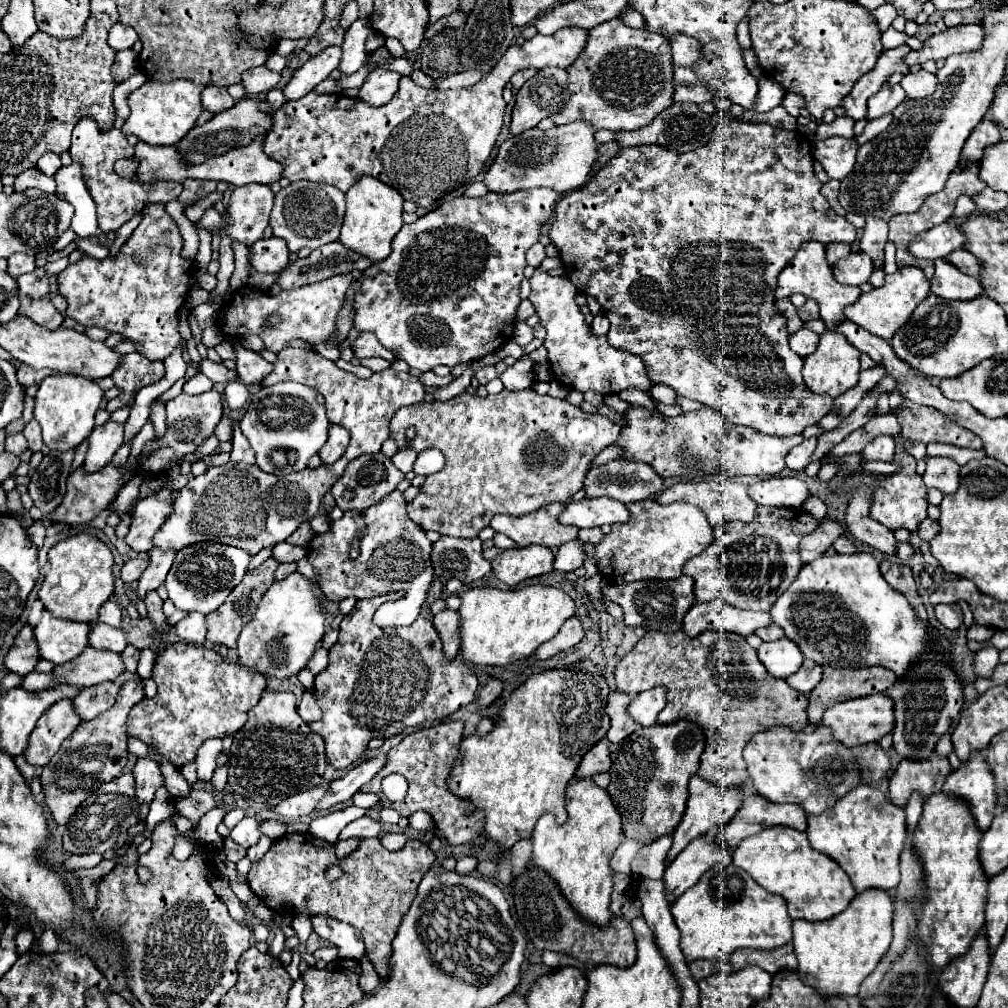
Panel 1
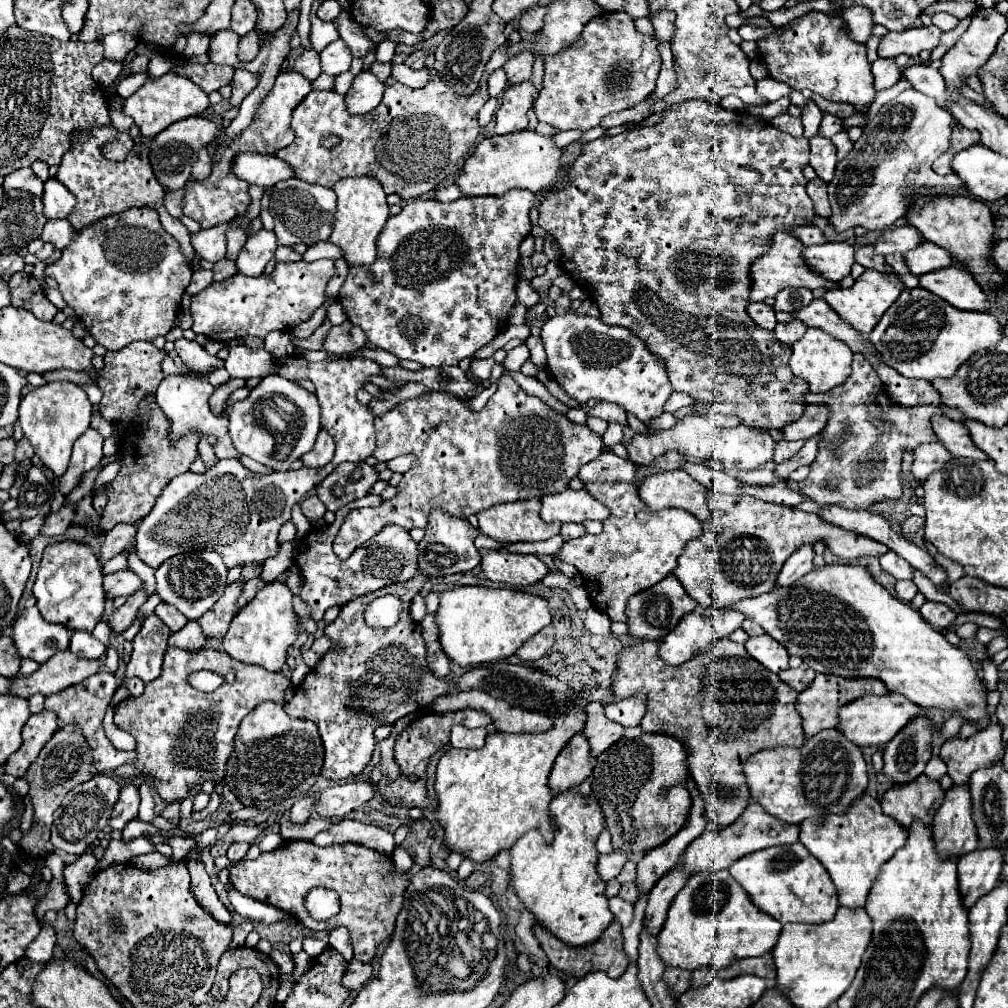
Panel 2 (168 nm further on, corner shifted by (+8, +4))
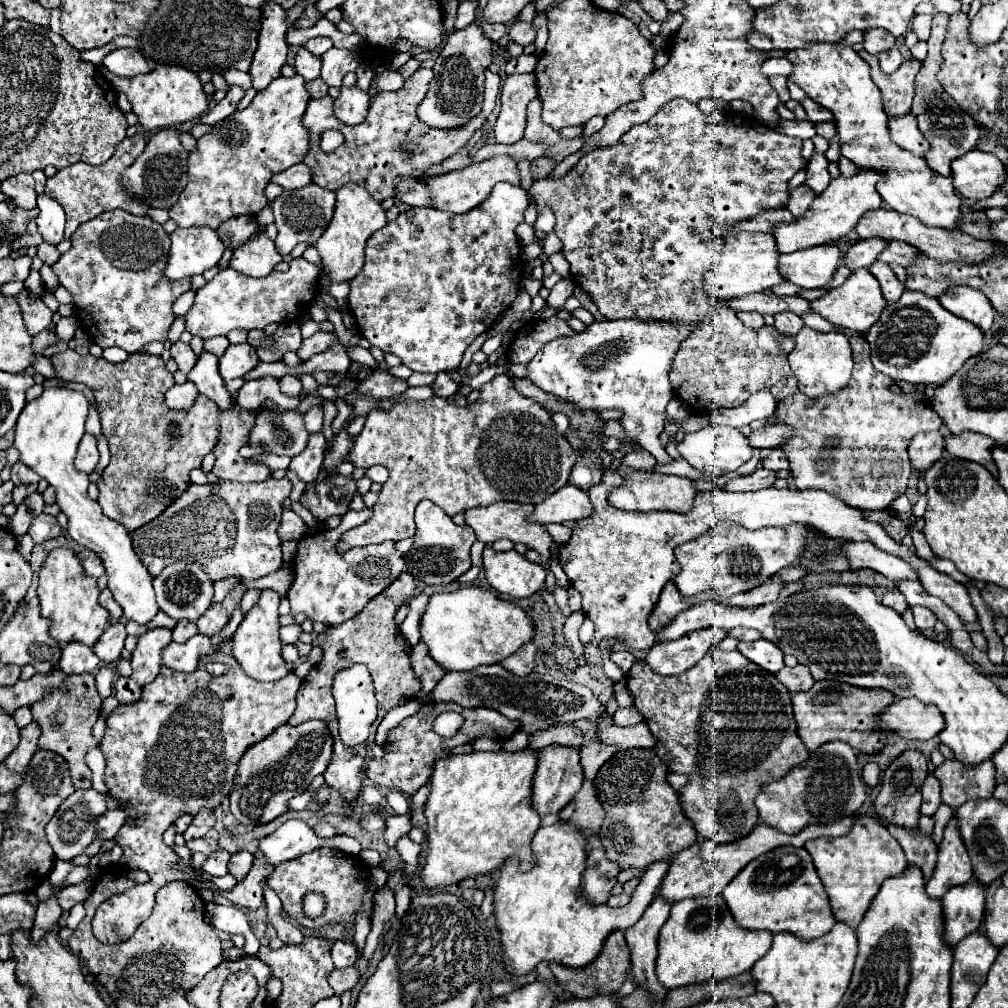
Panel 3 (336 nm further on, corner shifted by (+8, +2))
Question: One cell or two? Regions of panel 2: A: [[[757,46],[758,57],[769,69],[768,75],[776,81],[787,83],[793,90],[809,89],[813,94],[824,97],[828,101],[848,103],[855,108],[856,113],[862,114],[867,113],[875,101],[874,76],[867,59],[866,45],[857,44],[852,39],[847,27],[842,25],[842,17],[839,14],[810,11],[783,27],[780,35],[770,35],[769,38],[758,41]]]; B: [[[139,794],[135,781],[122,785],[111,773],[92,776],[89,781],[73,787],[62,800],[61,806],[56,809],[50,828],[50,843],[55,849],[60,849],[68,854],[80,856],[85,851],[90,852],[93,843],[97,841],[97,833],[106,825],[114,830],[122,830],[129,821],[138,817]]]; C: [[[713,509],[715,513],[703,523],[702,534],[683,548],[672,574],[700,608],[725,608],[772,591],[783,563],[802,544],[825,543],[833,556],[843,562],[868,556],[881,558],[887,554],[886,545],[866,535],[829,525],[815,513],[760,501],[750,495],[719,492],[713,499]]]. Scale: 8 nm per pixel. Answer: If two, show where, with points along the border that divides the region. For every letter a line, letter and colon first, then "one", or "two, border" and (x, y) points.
A: one
B: two, border (122, 785), (119, 790), (118, 799), (112, 806), (108, 824)
C: one

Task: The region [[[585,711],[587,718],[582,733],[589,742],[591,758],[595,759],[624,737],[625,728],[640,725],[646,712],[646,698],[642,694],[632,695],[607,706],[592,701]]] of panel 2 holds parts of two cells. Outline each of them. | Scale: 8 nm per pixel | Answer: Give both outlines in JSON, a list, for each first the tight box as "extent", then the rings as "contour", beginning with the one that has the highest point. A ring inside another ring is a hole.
[{"extent":[604,695,646,728],"contour":[[[632,695],[631,698],[615,700],[604,706],[604,713],[610,721],[619,723],[623,728],[640,725],[646,712],[646,698],[644,695]]]},{"extent":[582,702,625,759],"contour":[[[601,702],[588,703],[585,711],[587,718],[582,733],[589,742],[591,758],[595,759],[624,737],[625,728],[609,720]]]}]

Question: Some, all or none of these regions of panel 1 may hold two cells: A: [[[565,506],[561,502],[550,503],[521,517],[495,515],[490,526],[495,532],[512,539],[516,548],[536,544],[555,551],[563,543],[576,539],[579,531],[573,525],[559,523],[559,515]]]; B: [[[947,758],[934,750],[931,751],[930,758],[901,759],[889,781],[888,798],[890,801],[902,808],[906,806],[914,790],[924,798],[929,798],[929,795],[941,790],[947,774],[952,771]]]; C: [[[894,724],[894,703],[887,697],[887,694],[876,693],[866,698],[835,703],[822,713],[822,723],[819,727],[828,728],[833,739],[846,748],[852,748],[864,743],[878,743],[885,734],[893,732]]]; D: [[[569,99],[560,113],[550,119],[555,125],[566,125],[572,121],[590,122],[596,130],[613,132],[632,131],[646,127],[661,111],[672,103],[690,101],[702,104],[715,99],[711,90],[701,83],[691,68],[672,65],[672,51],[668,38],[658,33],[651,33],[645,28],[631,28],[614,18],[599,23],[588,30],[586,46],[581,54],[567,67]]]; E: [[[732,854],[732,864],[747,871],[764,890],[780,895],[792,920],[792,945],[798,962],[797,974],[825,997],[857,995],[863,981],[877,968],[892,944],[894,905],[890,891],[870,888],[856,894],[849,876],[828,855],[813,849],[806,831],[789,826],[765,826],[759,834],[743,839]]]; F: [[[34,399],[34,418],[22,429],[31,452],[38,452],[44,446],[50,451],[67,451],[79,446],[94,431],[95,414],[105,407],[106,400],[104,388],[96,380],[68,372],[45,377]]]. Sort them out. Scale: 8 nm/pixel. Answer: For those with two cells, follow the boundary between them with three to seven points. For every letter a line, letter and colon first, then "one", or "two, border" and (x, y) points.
A: one
B: one
C: one
D: two, border (674, 66), (673, 84), (673, 102)
E: two, border (856, 894), (842, 911), (829, 918), (818, 921), (806, 918), (792, 920)
F: two, border (34, 417), (40, 427), (41, 440), (44, 445)

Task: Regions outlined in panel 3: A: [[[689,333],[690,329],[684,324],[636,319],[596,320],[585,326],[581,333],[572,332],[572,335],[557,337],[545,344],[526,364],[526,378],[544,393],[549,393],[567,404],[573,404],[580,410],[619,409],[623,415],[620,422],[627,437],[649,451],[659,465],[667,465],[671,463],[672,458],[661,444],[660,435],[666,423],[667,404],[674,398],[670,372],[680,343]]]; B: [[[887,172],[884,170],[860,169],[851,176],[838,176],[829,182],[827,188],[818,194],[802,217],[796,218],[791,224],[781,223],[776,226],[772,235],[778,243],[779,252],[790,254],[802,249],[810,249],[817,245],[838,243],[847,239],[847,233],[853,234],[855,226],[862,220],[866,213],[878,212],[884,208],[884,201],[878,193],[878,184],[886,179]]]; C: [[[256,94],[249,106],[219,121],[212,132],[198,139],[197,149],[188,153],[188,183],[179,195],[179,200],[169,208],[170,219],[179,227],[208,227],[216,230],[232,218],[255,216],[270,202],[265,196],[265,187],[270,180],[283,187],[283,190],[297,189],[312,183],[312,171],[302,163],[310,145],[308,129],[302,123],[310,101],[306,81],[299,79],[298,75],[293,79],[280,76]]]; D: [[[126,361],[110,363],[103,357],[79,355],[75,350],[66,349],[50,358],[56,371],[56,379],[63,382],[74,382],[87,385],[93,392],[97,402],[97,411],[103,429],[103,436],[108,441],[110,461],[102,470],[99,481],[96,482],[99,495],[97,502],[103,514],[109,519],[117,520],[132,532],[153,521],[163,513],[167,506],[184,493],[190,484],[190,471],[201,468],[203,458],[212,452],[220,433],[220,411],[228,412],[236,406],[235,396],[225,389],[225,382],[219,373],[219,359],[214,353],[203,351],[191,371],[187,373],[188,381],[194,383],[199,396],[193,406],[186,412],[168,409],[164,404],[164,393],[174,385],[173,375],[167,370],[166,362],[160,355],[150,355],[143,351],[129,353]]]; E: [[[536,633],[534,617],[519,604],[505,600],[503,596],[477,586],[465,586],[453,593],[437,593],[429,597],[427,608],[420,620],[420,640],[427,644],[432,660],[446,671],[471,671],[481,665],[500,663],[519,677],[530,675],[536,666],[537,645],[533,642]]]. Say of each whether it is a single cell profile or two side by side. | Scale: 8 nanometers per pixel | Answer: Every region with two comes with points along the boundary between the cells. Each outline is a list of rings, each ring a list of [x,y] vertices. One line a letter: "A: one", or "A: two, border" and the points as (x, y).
A: one
B: one
C: two, border (301, 162), (291, 164), (285, 169), (276, 172), (271, 179)
D: two, border (199, 394), (202, 393), (208, 396), (220, 410)
E: two, border (532, 640), (528, 640), (499, 662)

